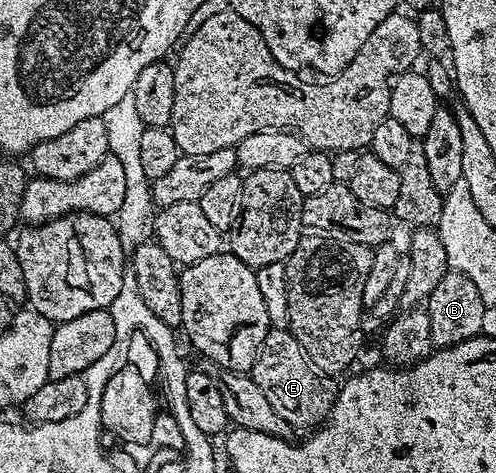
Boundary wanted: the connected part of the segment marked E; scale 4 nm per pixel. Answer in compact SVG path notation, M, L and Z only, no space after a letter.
M269 329L264 349L250 371L251 378L260 386L266 399L270 400L274 411L284 416L294 427L319 427L332 413L336 402L338 386L334 384L335 379L324 374L322 368L310 360L306 348L302 348L298 339L292 337L291 329L276 329Z

